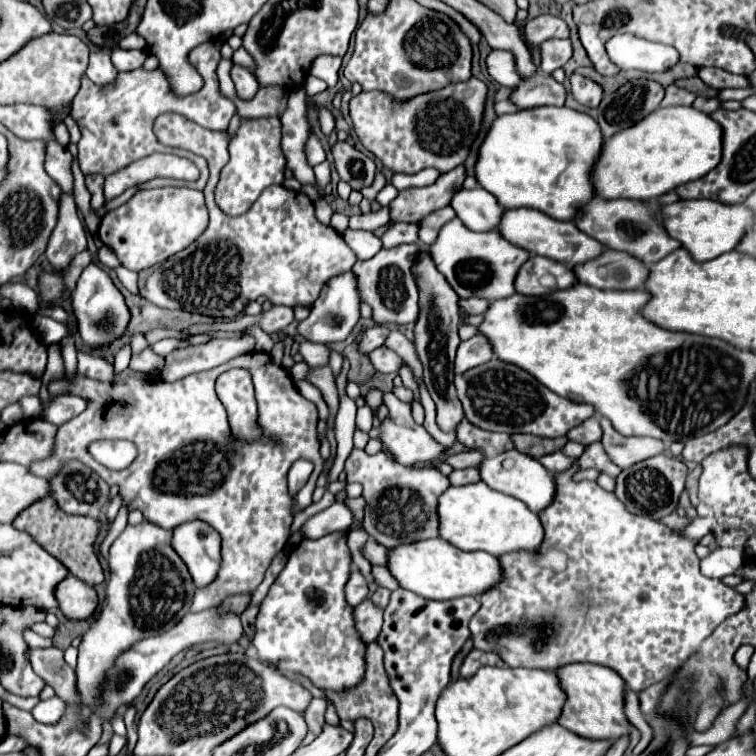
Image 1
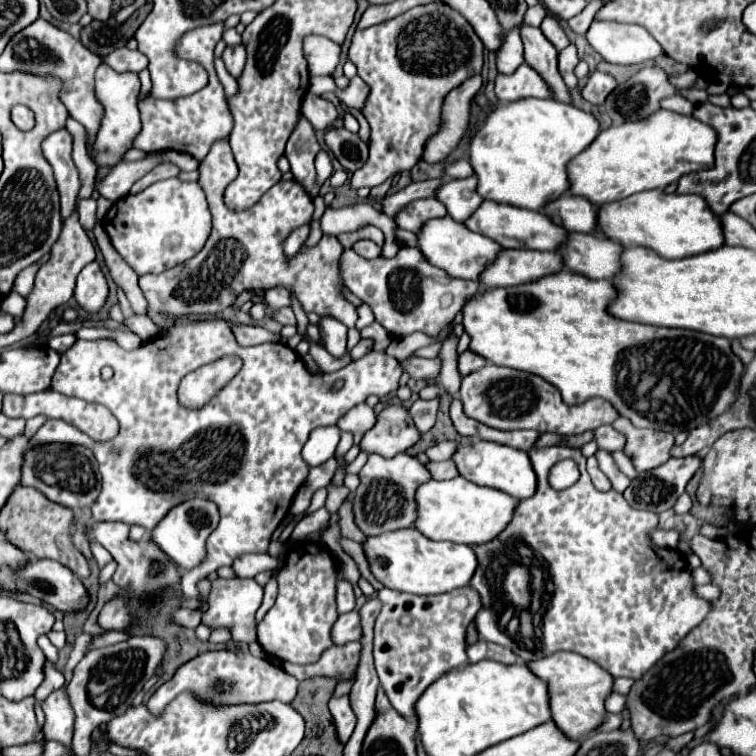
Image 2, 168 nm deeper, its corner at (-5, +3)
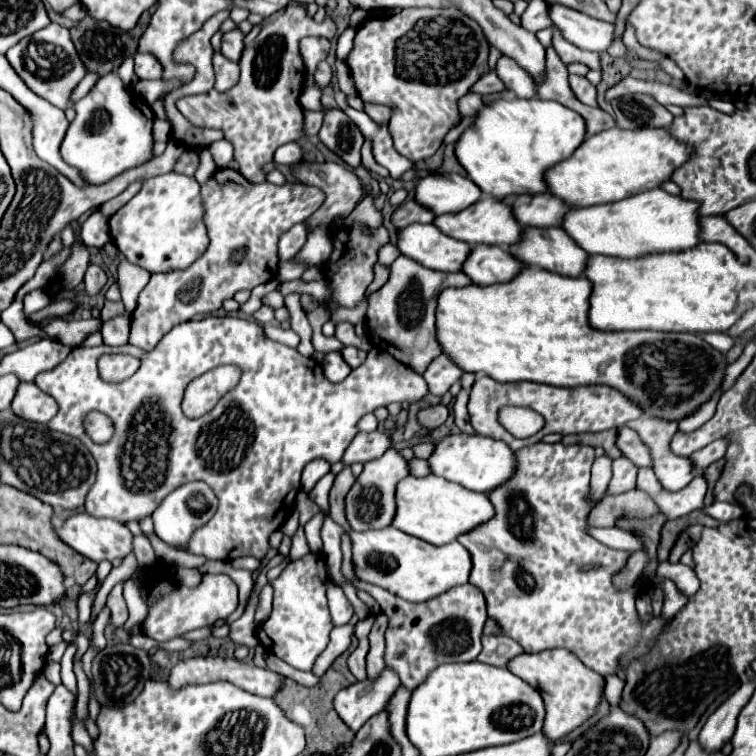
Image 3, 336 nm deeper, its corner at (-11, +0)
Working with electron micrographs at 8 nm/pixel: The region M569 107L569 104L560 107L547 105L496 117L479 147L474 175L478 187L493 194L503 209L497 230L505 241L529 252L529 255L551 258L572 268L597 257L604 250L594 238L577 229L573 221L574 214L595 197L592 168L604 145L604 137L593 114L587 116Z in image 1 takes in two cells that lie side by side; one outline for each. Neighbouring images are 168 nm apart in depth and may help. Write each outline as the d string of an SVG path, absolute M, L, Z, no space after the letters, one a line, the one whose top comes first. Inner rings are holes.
M570 105L541 106L519 109L517 112L496 117L485 140L481 142L474 175L478 187L496 198L503 210L526 207L535 209L557 221L572 221L574 214L595 197L592 168L604 145L604 137L595 116L571 110Z
M526 207L503 210L497 230L505 241L529 252L529 255L551 258L551 260L566 263L569 268L597 257L604 250L599 242L594 241L594 238L577 229L573 220L557 221L535 209Z

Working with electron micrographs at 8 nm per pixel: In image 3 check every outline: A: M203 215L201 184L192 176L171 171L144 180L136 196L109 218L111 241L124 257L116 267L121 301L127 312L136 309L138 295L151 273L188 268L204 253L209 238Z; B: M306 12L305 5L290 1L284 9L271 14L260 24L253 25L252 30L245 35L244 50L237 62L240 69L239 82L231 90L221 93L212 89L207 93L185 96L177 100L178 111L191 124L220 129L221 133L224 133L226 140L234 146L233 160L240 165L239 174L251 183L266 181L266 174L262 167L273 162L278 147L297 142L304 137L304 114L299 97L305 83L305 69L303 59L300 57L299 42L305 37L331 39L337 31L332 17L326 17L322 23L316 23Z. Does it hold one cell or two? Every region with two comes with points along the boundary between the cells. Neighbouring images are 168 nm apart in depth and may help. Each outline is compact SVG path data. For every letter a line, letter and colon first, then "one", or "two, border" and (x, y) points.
A: two, border (124, 258), (138, 265), (151, 272)
B: one

